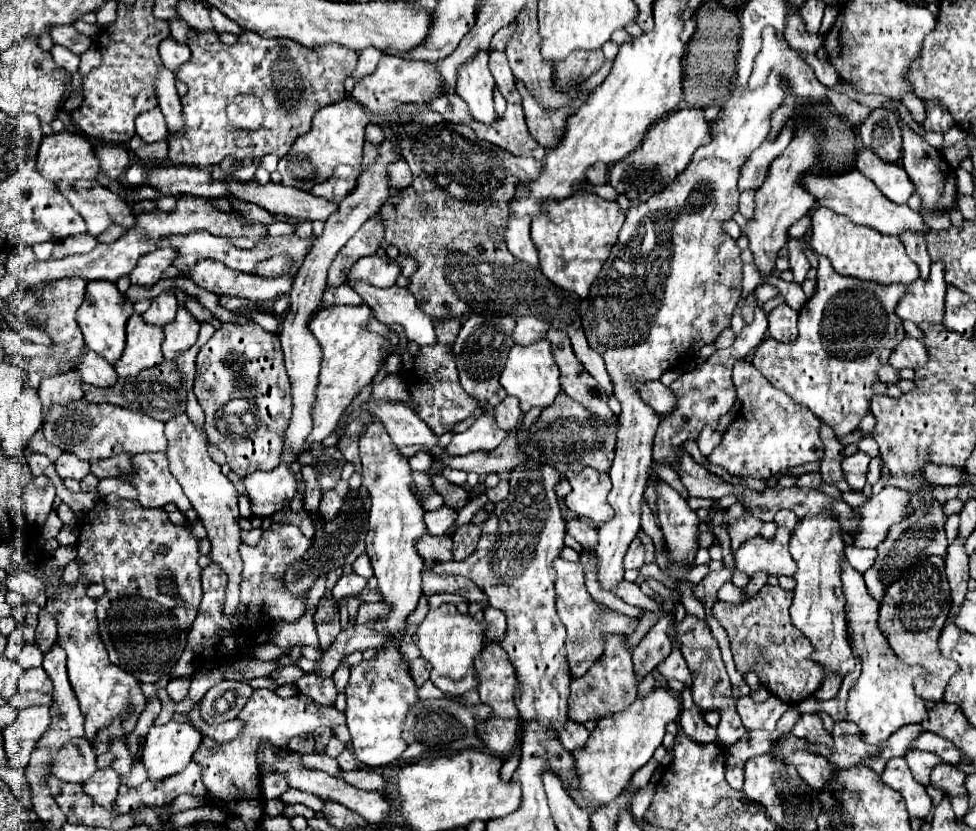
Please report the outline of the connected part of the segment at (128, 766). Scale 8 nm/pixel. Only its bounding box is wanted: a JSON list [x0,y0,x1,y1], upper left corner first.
[46,579,146,779]

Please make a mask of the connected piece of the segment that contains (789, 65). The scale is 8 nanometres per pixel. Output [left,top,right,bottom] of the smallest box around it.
[580,29,830,591]

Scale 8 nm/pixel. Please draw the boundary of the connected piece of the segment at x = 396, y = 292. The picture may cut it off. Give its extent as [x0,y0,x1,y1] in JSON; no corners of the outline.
[350,281,436,347]

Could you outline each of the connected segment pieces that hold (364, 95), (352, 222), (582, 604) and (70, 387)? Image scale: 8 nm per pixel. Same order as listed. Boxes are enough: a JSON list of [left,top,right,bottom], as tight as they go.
[[350,55,440,115],[280,141,398,457],[554,559,638,677],[38,371,82,411]]

